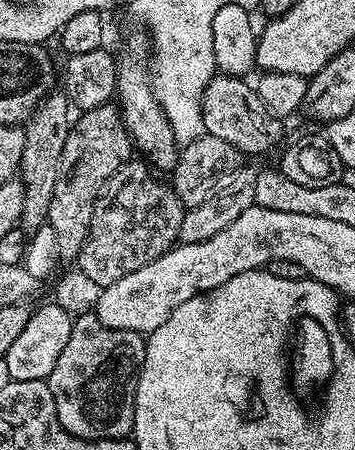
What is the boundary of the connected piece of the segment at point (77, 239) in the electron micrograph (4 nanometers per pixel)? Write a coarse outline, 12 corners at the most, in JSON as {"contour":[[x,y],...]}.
{"contour":[[116,103],[78,115],[47,221],[62,261],[89,240],[135,145]]}

